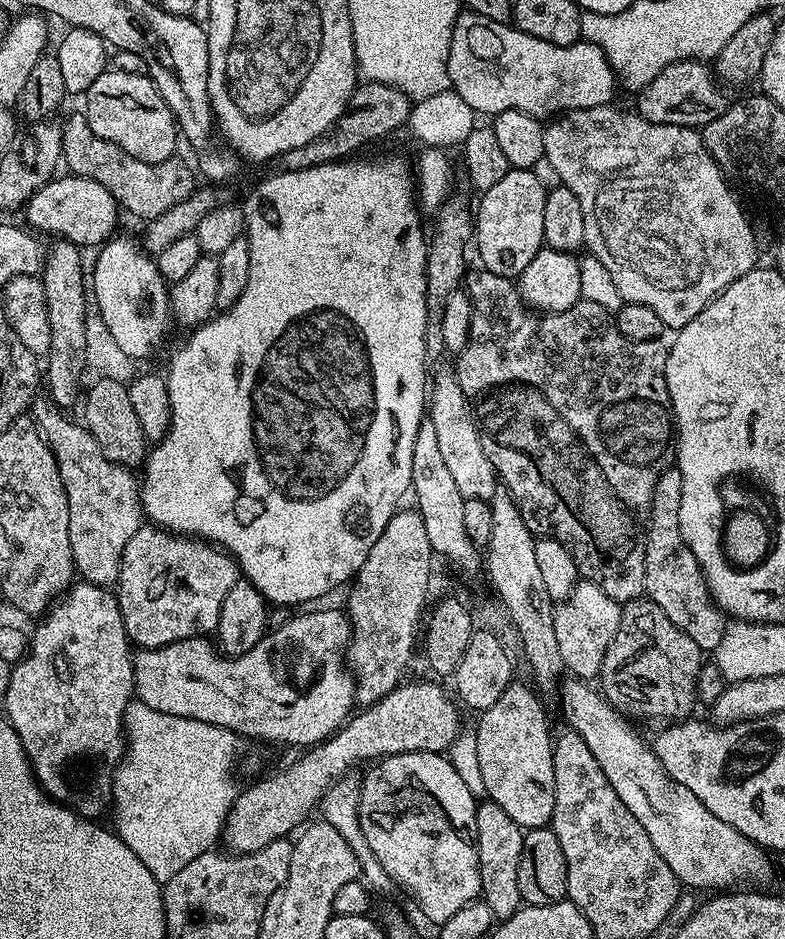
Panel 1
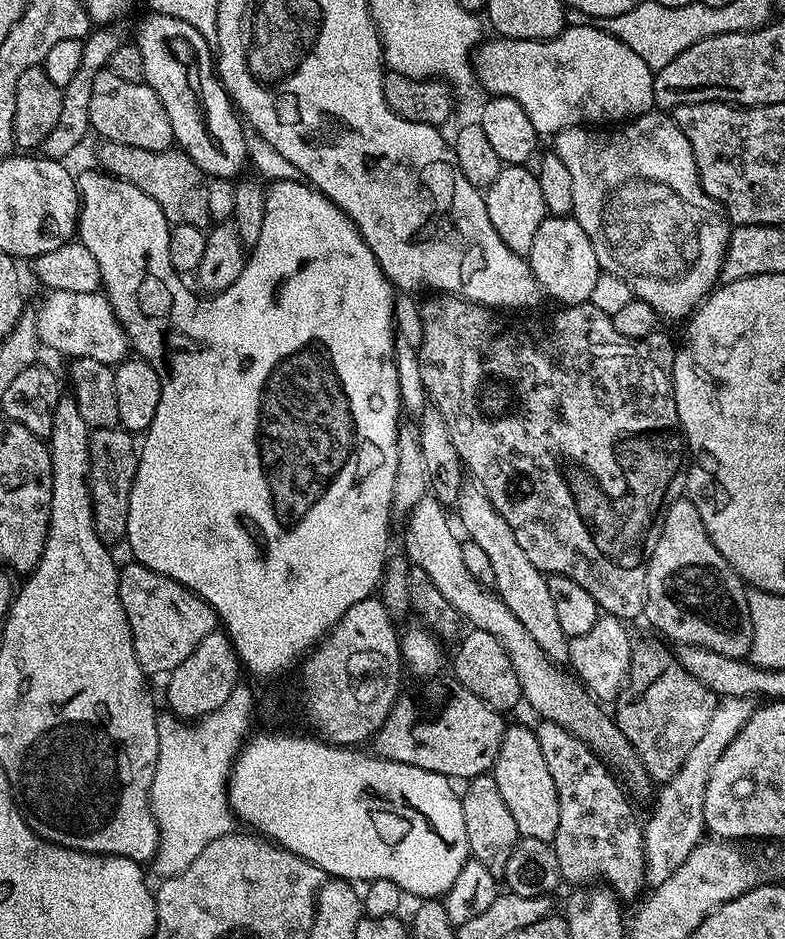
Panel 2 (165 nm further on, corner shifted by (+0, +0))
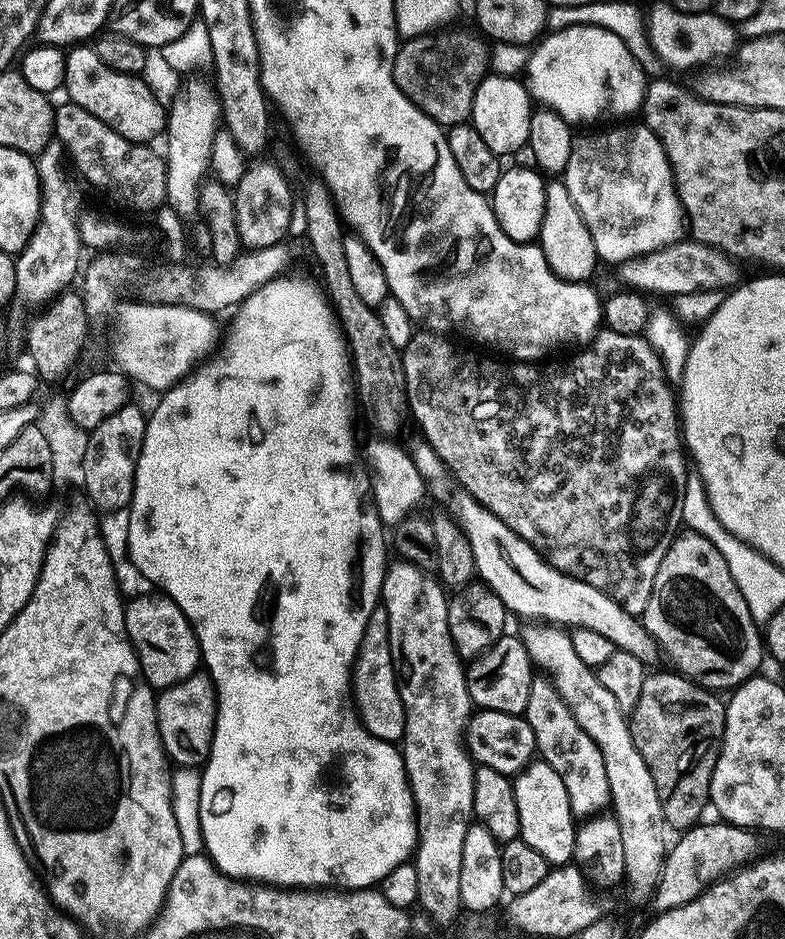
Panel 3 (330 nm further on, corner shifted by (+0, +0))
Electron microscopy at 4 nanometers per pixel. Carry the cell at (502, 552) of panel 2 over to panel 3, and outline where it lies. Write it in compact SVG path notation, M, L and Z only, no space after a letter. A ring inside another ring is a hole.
M532 622L528 624L529 628L522 632L522 639L528 657L532 659L533 665L540 668L545 677L551 680L552 685L558 690L562 702L574 714L578 726L594 738L594 746L602 753L602 766L606 766L606 782L610 782L610 812L616 817L618 830L622 830L622 851L625 854L626 862L624 863L624 880L628 884L628 900L632 904L644 904L653 899L656 894L656 887L660 881L660 875L664 869L664 857L668 854L670 847L669 841L664 841L664 832L666 825L664 815L662 814L662 802L658 798L658 786L654 786L654 778L650 778L650 766L646 766L642 754L638 754L638 746L634 746L634 738L630 734L628 725L629 717L618 706L614 694L598 682L596 673L582 658L578 658L578 653L572 645L571 635L563 627L547 622Z

